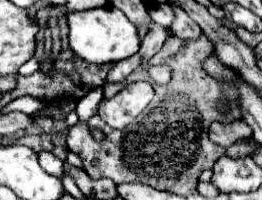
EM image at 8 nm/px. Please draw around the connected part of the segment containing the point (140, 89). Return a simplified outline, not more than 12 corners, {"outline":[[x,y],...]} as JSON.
{"outline":[[147,81],[131,83],[99,103],[113,129],[125,129],[153,99]]}

